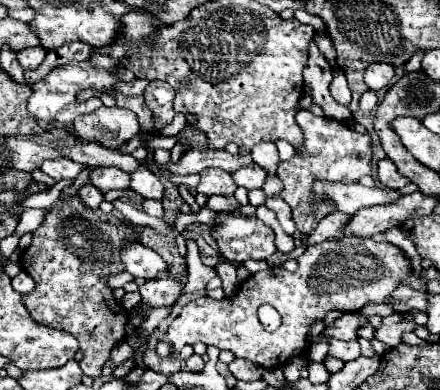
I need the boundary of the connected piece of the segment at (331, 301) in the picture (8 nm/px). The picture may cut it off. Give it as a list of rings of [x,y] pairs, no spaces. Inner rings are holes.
[[[352,235],[328,239],[318,245],[308,245],[306,253],[298,257],[298,269],[294,273],[284,267],[268,267],[240,283],[232,297],[212,299],[202,295],[190,301],[170,323],[166,337],[174,353],[180,353],[184,345],[206,343],[228,349],[236,357],[248,359],[264,369],[274,369],[272,363],[282,367],[290,357],[302,355],[308,349],[310,327],[316,321],[324,321],[330,311],[358,313],[370,303],[388,303],[398,285],[412,275],[412,261],[400,247],[388,241],[376,241],[372,237],[356,239]],[[264,303],[282,313],[282,325],[274,333],[268,333],[258,319],[256,311]]]

